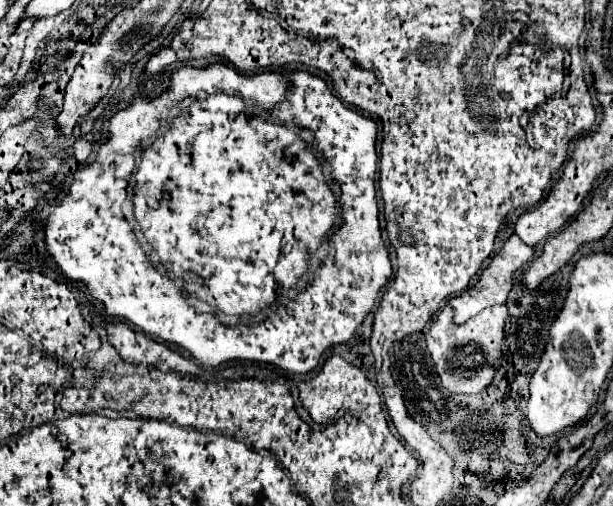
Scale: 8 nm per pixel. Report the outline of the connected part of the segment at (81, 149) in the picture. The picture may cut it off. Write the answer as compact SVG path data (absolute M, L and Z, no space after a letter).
M81 135L81 137L77 137L77 141L73 143L73 155L75 155L75 159L77 161L81 161L81 163L85 163L87 161L87 157L89 157L89 153L91 153L91 149L89 149L91 145L85 141L85 137Z

